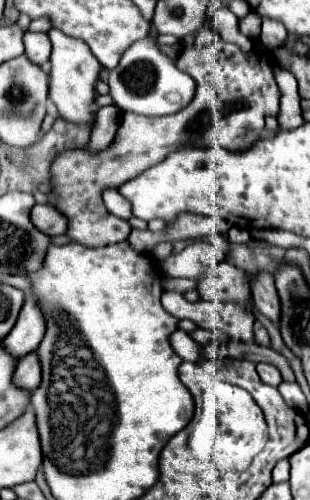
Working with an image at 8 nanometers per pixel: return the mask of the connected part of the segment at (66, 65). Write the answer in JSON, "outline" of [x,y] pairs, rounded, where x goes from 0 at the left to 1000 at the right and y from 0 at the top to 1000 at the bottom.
{"outline":[[[165,58],[158,74],[171,86],[171,102],[165,102],[171,146],[158,158],[158,194],[184,210],[190,234],[203,242],[242,246],[242,250],[306,250],[300,202],[306,202],[306,166],[319,162],[319,150],[332,138],[326,126],[313,122],[313,114],[294,110],[294,102],[287,102],[287,94],[274,94],[274,86],[210,70],[203,62]]]}

